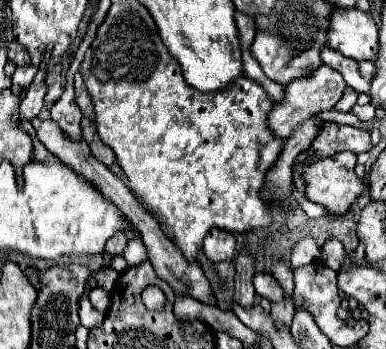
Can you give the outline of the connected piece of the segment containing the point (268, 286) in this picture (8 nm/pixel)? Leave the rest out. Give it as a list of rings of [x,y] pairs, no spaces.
[[[256,273],[254,275],[254,289],[260,297],[268,301],[280,301],[282,299],[282,289],[278,287],[276,279],[270,273]]]

